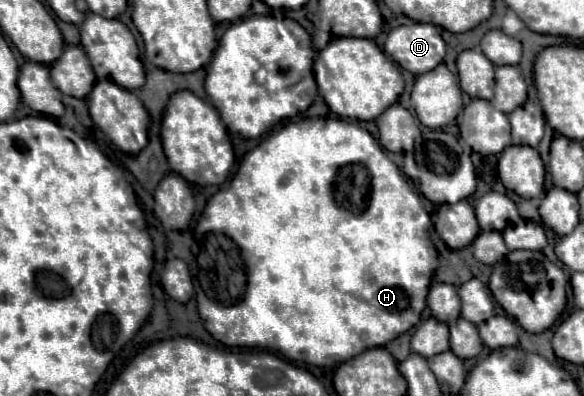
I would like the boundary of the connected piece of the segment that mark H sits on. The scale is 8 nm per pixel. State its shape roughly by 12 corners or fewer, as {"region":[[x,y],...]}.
{"region":[[358,124],[245,154],[195,228],[226,347],[326,368],[421,320],[431,216]]}

